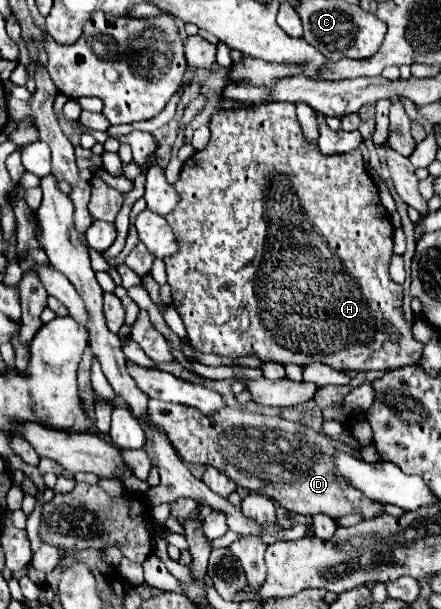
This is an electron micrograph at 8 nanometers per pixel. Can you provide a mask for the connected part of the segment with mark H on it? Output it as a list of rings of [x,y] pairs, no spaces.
[[[269,102],[263,106],[239,108],[237,112],[217,112],[211,116],[209,128],[211,128],[211,140],[207,148],[195,152],[193,158],[189,158],[181,168],[179,180],[175,182],[179,204],[165,218],[171,230],[175,232],[175,240],[179,244],[179,250],[165,258],[167,282],[173,294],[173,306],[177,308],[185,324],[191,346],[203,354],[232,358],[241,357],[241,352],[254,352],[261,362],[299,364],[299,366],[323,362],[341,372],[395,370],[419,362],[423,344],[417,344],[417,340],[413,340],[411,328],[405,324],[401,310],[403,288],[395,284],[389,276],[389,262],[393,256],[393,226],[389,222],[387,210],[379,200],[377,186],[367,174],[361,152],[351,150],[335,156],[321,154],[317,144],[311,144],[303,138],[301,126],[295,116],[295,104],[291,102]]]

